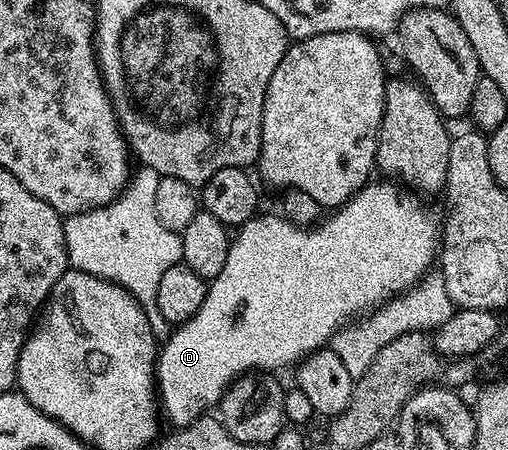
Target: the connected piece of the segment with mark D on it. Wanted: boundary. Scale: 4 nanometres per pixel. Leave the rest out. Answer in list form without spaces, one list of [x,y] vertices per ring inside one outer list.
[[[376,182],[366,184],[357,195],[352,196],[347,203],[336,209],[330,215],[333,216],[330,220],[322,219],[316,226],[293,224],[277,214],[275,216],[258,214],[252,220],[248,220],[247,223],[241,225],[239,231],[232,237],[227,262],[223,262],[223,270],[219,270],[217,277],[208,285],[203,306],[199,306],[197,313],[188,322],[174,327],[172,329],[173,337],[166,344],[164,341],[160,345],[155,383],[164,419],[166,416],[178,429],[186,428],[188,424],[194,424],[196,420],[202,419],[208,413],[205,412],[208,408],[216,409],[220,405],[225,393],[229,391],[234,381],[244,377],[241,376],[244,372],[249,372],[252,368],[258,368],[261,372],[277,372],[280,368],[289,367],[289,369],[292,369],[300,364],[305,357],[310,356],[311,353],[324,349],[332,341],[333,336],[346,326],[347,322],[361,316],[359,315],[360,312],[363,312],[362,314],[368,313],[370,310],[385,304],[386,301],[408,293],[418,283],[419,280],[417,279],[428,270],[429,263],[432,260],[434,263],[435,253],[439,248],[438,225],[436,228],[433,225],[432,218],[421,209],[421,204],[416,200],[416,198],[418,199],[416,195],[413,195],[414,197],[401,196],[400,190],[402,191],[402,189],[396,183],[381,183],[385,184],[376,184]]]

